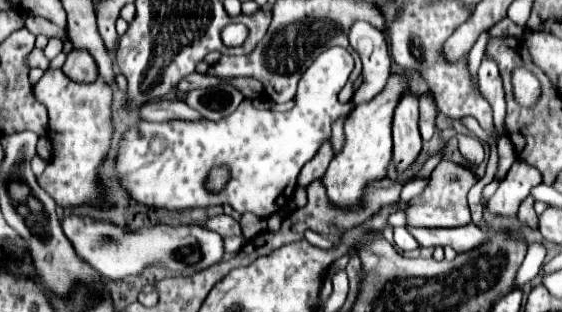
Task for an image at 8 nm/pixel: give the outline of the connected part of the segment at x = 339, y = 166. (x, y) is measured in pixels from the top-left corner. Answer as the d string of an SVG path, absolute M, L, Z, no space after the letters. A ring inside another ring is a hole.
M391 73L383 93L379 93L379 97L373 97L371 101L365 101L363 105L357 105L351 111L351 115L345 119L345 147L341 149L341 153L337 153L331 159L321 179L331 203L345 209L359 207L365 185L369 181L385 177L393 149L391 121L393 121L395 105L399 103L399 97L403 97L403 89L409 89L409 77L401 73Z

